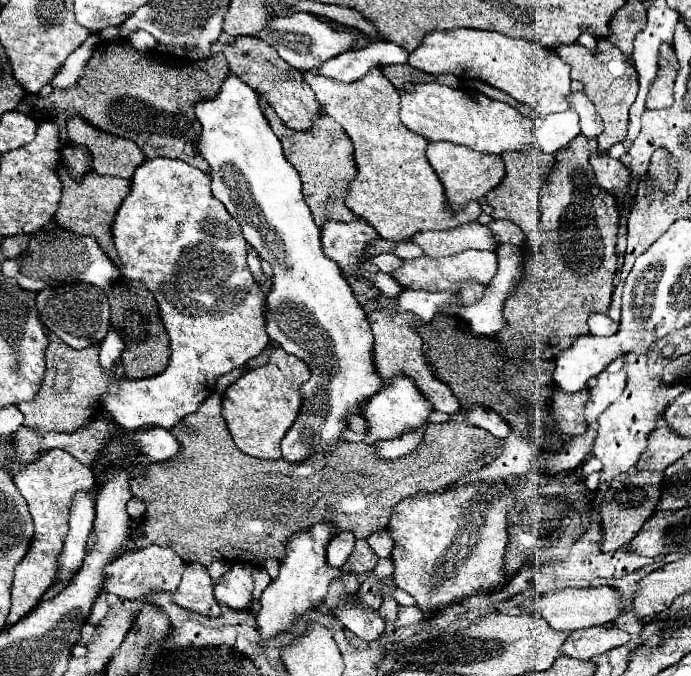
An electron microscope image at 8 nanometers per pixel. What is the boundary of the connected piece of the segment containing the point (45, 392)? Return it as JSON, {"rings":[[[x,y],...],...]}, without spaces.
{"rings":[[[51,332],[47,336],[49,336],[47,370],[45,370],[45,380],[41,384],[41,390],[33,398],[33,402],[21,402],[17,408],[25,416],[23,426],[39,434],[51,430],[71,432],[101,412],[99,396],[105,394],[111,374],[99,366],[99,346],[89,346],[87,350],[75,350],[65,342],[61,342],[57,336],[53,336]]]}

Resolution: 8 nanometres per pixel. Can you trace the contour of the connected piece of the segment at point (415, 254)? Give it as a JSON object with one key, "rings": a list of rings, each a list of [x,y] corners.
{"rings":[[[397,242],[397,248],[395,248],[395,256],[399,256],[401,260],[419,258],[421,254],[423,254],[423,250],[419,250],[419,246],[415,246],[413,242]]]}

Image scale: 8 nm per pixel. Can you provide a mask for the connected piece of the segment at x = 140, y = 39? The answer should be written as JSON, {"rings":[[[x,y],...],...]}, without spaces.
{"rings":[[[143,30],[133,32],[127,40],[129,40],[129,42],[131,42],[131,46],[133,46],[135,50],[139,50],[139,52],[147,52],[147,50],[155,48],[155,44],[157,44],[157,40],[155,40],[151,34],[143,32]]]}

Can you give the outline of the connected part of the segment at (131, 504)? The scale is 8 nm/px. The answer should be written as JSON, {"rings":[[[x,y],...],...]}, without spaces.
{"rings":[[[131,498],[131,500],[127,502],[127,512],[129,512],[129,516],[135,518],[135,520],[141,520],[141,518],[143,518],[145,508],[147,508],[147,504],[145,504],[143,500],[139,500],[139,498]]]}

